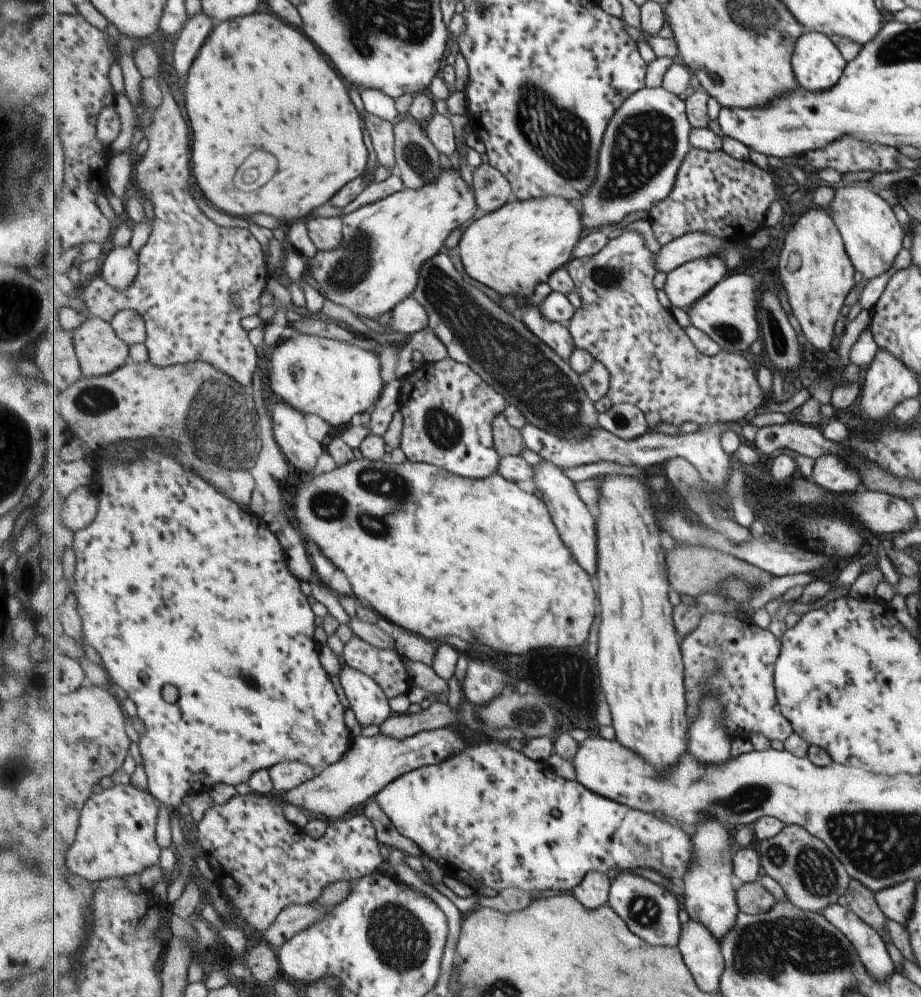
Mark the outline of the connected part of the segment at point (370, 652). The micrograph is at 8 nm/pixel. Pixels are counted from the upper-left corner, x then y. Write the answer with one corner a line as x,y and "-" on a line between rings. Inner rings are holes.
354,635
345,643
343,657
347,664
368,674
381,685
391,699
407,695
413,687
405,658
395,648
382,649

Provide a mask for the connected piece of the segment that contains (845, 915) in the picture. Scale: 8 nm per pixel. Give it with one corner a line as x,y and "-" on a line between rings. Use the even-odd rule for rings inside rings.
837,903
815,911
851,940
863,966
877,981
885,981
895,971
882,938
848,908

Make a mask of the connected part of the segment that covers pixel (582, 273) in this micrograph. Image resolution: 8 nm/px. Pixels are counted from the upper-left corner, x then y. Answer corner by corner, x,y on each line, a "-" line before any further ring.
624,232
611,239
605,248
588,257
572,258
565,266
582,296
583,306
575,311
568,326
576,348
585,349
594,359
605,364
611,373
608,395
614,404
637,405
647,417
651,430
659,425
687,423
711,424
747,421
755,411
766,403
763,389
757,385
757,373
749,360
733,351
721,351
715,356
699,352
697,346
679,326
669,308
659,302
653,278
658,272
654,253
647,248
638,232

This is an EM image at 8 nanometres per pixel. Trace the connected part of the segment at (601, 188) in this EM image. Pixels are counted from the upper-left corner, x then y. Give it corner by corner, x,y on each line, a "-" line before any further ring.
646,86
631,95
610,120
598,160
599,178
581,200
585,228
593,232
607,224
621,224
629,214
650,211
658,202
665,200
674,191
679,169
693,147
690,143
693,130
685,112
685,101
665,87

